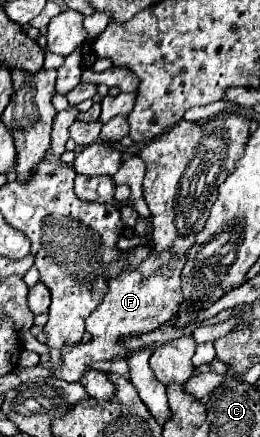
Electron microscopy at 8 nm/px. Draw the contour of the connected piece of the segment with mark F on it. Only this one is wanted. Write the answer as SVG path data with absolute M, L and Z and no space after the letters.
M150 255L134 271L124 271L116 279L110 279L106 299L86 319L86 331L92 335L92 341L80 343L70 351L62 351L62 365L57 370L50 362L39 362L39 366L50 369L60 379L78 381L86 371L90 371L88 363L114 361L122 355L126 357L130 349L122 343L122 337L140 337L150 333L170 321L174 311L178 311L178 305L184 299L180 291L180 271L184 263L186 257L170 259L170 255L160 255L160 259L154 259L154 255Z

